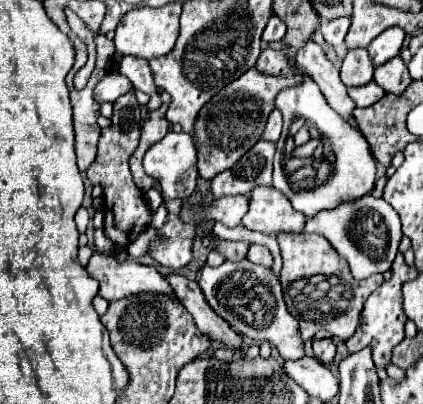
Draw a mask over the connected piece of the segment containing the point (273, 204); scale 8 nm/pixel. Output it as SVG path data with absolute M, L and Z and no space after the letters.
M259 187L251 191L249 211L241 223L251 231L277 235L301 233L305 229L305 219L307 217L295 211L289 199L275 187Z

